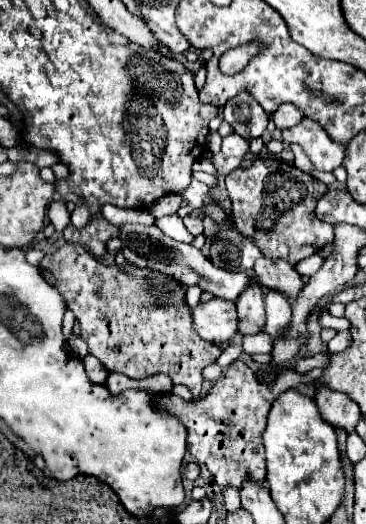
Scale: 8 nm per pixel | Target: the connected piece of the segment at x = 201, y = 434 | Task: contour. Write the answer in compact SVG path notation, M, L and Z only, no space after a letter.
M236 359L230 363L228 371L216 381L210 393L204 399L184 401L174 399L172 393L158 395L158 407L176 415L188 429L188 451L194 455L196 463L208 467L214 475L214 481L220 489L236 487L240 489L244 479L264 481L266 479L266 455L262 445L262 431L266 427L266 415L274 399L300 383L316 380L322 377L324 370L314 368L307 375L286 369L272 385L258 385L252 371L244 361Z

